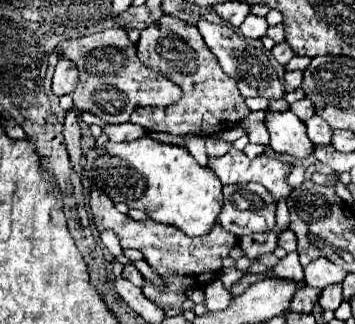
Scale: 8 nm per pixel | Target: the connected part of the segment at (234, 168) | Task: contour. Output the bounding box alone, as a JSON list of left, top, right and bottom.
[208,150,292,202]

